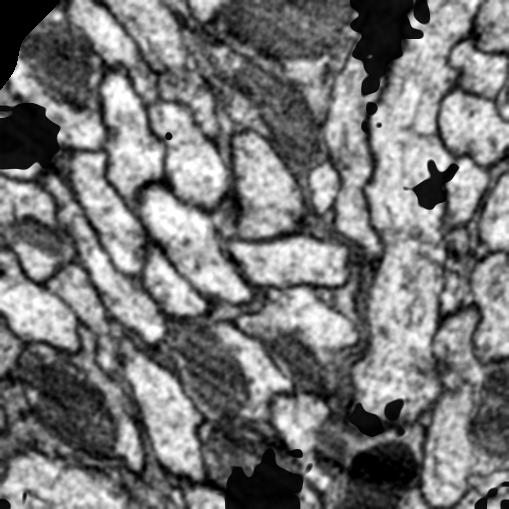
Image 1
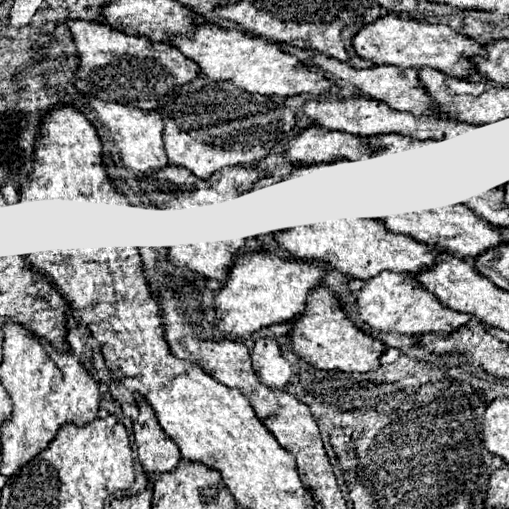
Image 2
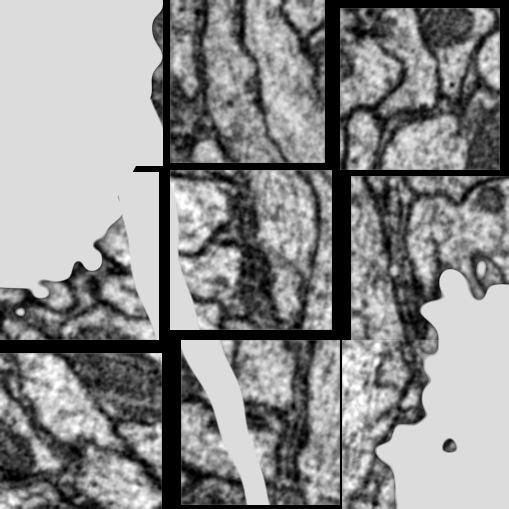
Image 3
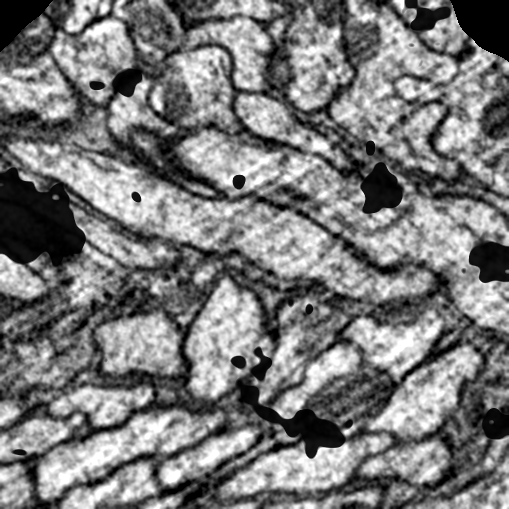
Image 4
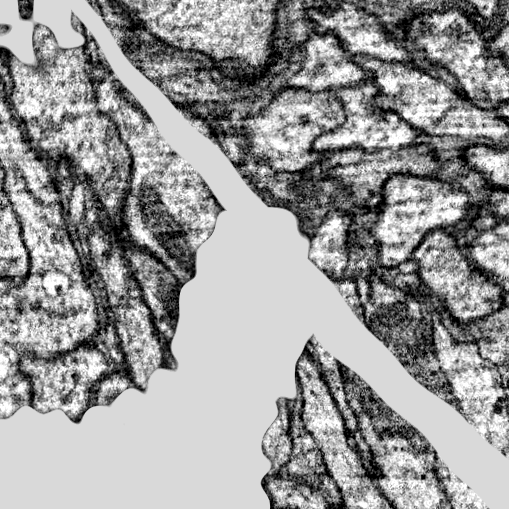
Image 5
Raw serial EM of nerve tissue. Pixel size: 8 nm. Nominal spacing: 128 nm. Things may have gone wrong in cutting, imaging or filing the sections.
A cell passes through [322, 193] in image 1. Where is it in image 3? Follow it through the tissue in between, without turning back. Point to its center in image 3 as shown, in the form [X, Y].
[208, 157]

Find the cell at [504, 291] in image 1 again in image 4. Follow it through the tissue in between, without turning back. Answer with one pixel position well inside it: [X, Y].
[380, 46]

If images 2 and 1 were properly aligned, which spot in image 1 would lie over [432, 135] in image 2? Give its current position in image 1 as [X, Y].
[67, 203]

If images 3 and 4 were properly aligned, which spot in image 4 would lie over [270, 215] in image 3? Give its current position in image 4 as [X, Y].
[289, 239]

